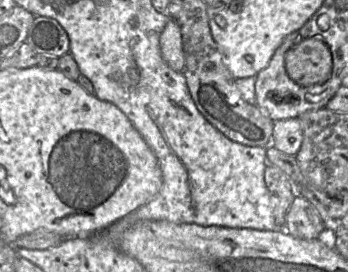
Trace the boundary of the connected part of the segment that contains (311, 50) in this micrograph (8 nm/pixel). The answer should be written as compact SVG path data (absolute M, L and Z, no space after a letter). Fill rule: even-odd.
M302 40L285 55L285 67L292 81L302 87L324 84L332 72L332 54L322 40Z

